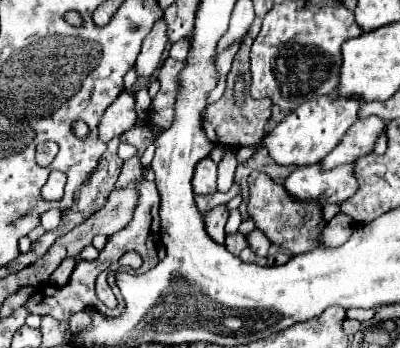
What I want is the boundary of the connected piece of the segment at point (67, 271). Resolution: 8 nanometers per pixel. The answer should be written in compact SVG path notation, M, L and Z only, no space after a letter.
M65 259L65 261L63 261L63 263L53 271L51 283L53 283L53 285L57 285L57 287L67 285L67 281L69 281L69 277L71 277L71 273L73 273L75 265L77 265L77 261L75 261L75 259Z

